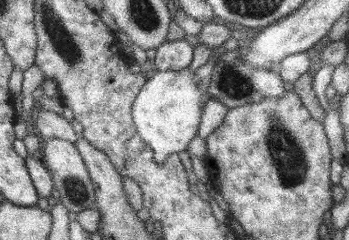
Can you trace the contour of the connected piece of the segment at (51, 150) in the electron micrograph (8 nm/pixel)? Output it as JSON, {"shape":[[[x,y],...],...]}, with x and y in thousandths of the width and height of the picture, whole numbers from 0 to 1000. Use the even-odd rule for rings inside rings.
{"shape":[[[169,575],[129,579],[117,596],[115,654],[129,658],[129,692],[140,700],[155,783],[169,796],[169,833],[203,883],[232,883],[275,867],[275,808],[258,725],[221,613],[192,583]]]}

